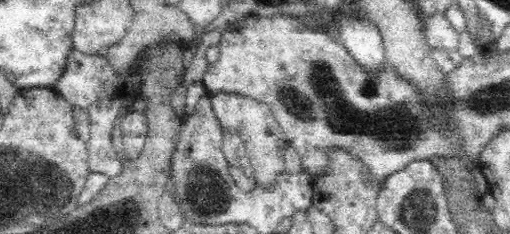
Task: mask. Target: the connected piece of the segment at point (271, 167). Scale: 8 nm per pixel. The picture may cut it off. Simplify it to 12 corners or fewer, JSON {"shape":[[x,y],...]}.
{"shape":[[210,97],[216,120],[246,140],[257,184],[285,167],[287,136],[270,105]]}

